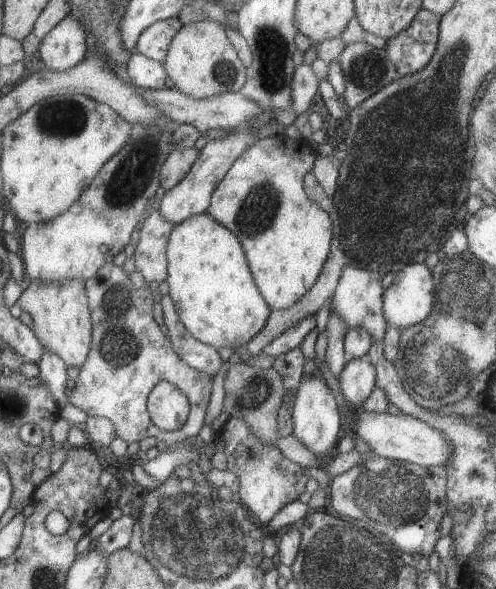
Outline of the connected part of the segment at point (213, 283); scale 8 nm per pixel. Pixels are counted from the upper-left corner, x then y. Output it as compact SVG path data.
M207 212L173 225L165 254L169 295L190 334L219 349L248 344L264 327L271 308L260 294L237 236Z

